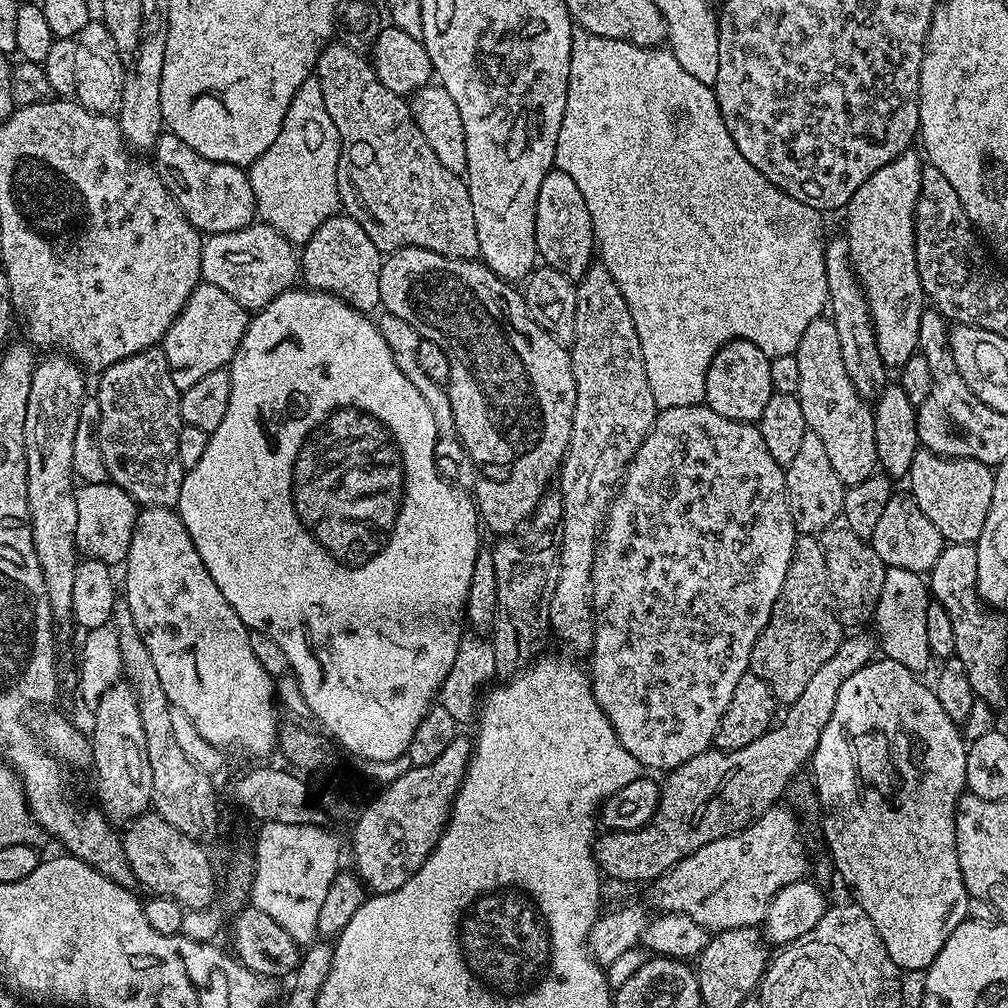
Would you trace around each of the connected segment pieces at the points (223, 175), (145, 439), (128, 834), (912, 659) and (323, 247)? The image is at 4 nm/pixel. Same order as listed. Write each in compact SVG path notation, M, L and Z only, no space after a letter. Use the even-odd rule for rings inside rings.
M161 131L154 145L154 167L166 190L176 199L189 222L204 234L238 231L251 225L258 216L251 175L239 164L214 162L186 146L172 132Z
M153 346L130 358L122 358L122 362L114 362L99 373L98 380L100 389L94 392L95 400L100 403L98 438L109 481L126 490L137 505L149 508L175 506L182 494L186 471L178 458L178 434L185 423L180 413L181 389L176 388L174 378L170 378L170 365L166 362L163 347Z
M155 814L139 816L131 824L123 829L122 839L124 842L124 853L130 870L134 870L137 881L149 888L149 893L157 896L168 896L174 902L178 902L187 909L207 908L218 896L218 872L212 869L212 860L208 852L203 848L199 839L182 834L170 822Z
M888 568L884 573L882 594L874 617L875 635L879 647L887 659L902 662L911 672L923 673L930 661L926 646L926 606L930 602L930 588L919 572Z
M337 214L329 218L302 245L298 257L303 283L309 289L331 292L345 300L352 308L357 308L365 314L372 314L372 311L375 313L381 307L378 278L382 254L378 246L370 242L366 230L362 230L358 222L354 222L354 218L346 214Z

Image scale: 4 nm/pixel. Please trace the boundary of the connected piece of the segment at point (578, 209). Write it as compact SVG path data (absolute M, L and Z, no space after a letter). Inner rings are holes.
M562 171L548 172L546 178L542 178L542 190L538 190L538 202L536 203L536 251L539 259L547 267L567 276L579 278L594 263L595 248L596 236L592 232L590 210L586 210L586 198L582 198L582 194L578 190L578 182L574 182L574 178L570 178L570 174Z

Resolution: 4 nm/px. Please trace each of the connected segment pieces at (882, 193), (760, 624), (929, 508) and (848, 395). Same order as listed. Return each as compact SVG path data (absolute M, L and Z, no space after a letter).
M909 150L894 158L882 170L874 170L862 186L849 198L846 205L848 212L848 256L852 259L860 285L870 306L870 314L874 322L874 330L878 338L878 354L882 354L882 362L890 370L903 368L904 363L917 355L920 346L920 323L926 310L926 297L922 290L922 282L918 278L918 262L914 250L914 222L916 221L916 203L922 182L922 156L919 151Z
M703 403L657 411L652 429L642 446L638 446L624 472L616 497L608 508L592 571L592 615L596 618L596 633L590 653L592 693L598 706L602 706L610 726L614 726L618 742L630 750L630 754L634 754L634 758L638 758L645 769L671 770L713 747L718 722L722 722L722 714L726 714L726 706L730 706L730 698L734 698L734 686L738 686L738 678L749 671L748 663L754 642L762 634L774 610L774 602L782 590L797 535L790 518L784 468L774 462L770 450L766 450L766 442L762 442L762 434L755 423L722 418L722 414L714 414L714 410Z
M918 450L906 477L907 491L913 500L938 526L948 544L975 545L986 514L990 514L990 502L994 498L994 472L989 465L977 460L953 460L927 450Z
M823 316L810 322L794 355L798 358L801 377L797 396L809 431L822 439L822 447L834 466L834 474L838 474L846 488L864 482L878 468L873 409L858 395L854 384L850 382L843 365L838 332L831 319Z

